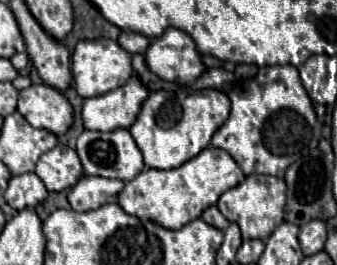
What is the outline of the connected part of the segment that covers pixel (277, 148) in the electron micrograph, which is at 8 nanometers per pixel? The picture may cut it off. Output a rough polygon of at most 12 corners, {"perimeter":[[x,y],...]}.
{"perimeter":[[295,66],[233,86],[211,144],[249,174],[283,178],[317,146]]}

